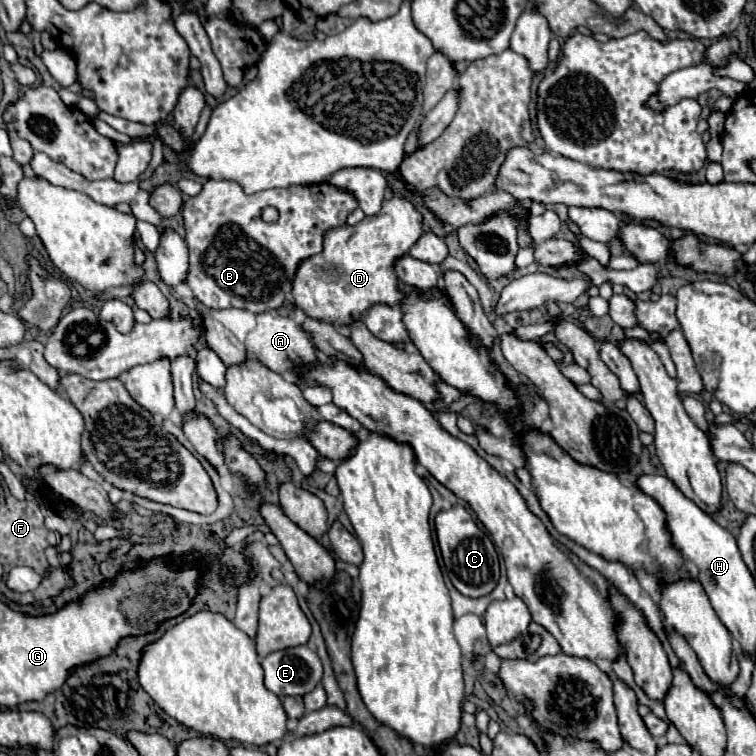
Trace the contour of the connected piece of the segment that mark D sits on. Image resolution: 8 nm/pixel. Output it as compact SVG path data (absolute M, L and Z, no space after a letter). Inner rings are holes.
M385 198L377 216L367 216L357 226L345 224L341 228L331 228L325 236L323 252L301 262L293 280L295 306L309 318L351 326L353 322L361 322L365 312L375 304L401 304L405 292L399 288L395 262L407 256L421 236L421 212L405 198Z

